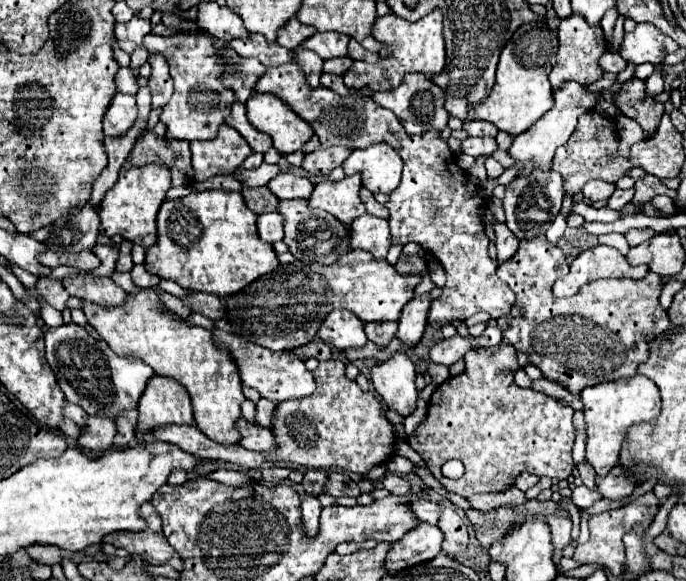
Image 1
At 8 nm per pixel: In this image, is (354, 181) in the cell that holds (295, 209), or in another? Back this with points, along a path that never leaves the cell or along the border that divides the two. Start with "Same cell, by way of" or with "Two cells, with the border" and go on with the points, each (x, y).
Two cells, with the border (308, 198), (310, 208), (317, 208), (330, 213), (350, 232)

